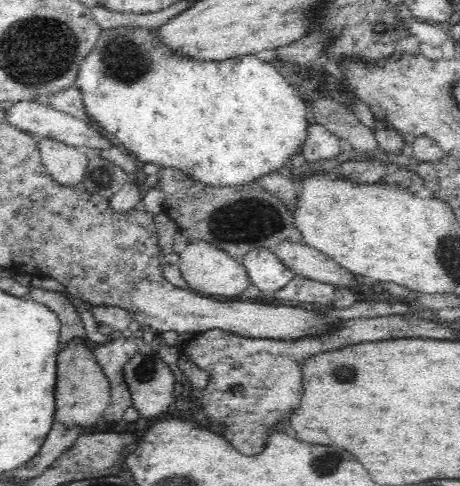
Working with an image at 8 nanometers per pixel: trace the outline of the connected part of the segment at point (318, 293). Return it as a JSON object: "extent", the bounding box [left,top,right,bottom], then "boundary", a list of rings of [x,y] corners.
{"extent":[270,274,337,307],"boundary":[[[294,274],[287,285],[275,290],[270,295],[273,295],[273,299],[277,299],[277,301],[287,303],[287,306],[301,307],[307,303],[330,306],[336,289],[337,287],[334,285]]]}

